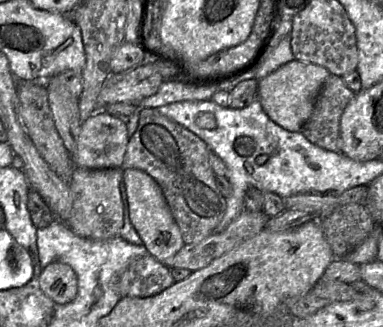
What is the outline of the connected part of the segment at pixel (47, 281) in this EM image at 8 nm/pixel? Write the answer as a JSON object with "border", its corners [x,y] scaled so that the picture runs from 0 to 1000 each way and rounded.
{"border":[[[144,798],[110,823],[102,875],[128,911],[164,930],[196,911],[204,859],[196,829],[180,810]]]}

